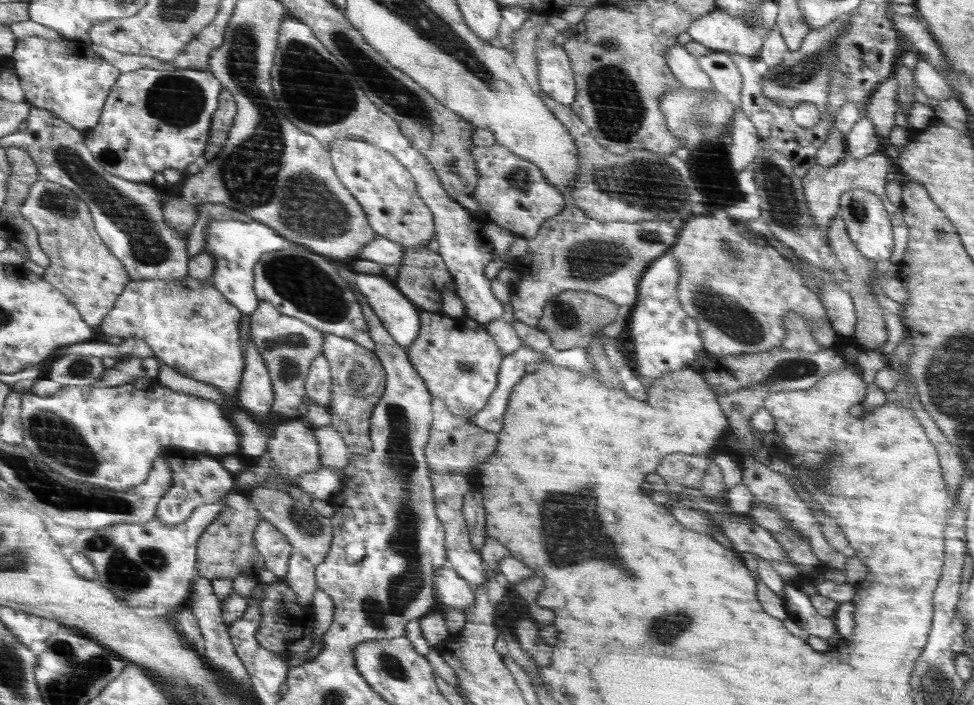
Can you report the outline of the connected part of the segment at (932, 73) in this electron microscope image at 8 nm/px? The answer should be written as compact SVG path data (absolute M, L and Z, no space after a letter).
M919 60L913 72L913 80L916 86L926 94L928 98L939 101L947 101L954 96L954 90L948 78L942 72L937 72L934 67L925 61Z

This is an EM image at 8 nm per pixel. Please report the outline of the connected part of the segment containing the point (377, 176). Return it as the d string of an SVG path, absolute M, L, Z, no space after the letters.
M363 139L335 140L324 146L332 157L333 167L342 184L354 192L358 200L362 200L361 208L370 212L369 224L377 235L408 248L435 245L436 223L433 221L433 211L421 199L412 173L393 153Z

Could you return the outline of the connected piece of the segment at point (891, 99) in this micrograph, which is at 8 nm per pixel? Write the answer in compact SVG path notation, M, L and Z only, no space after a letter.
M893 75L879 84L879 87L863 106L866 114L870 115L872 124L883 142L897 123L896 92L898 92L898 82Z

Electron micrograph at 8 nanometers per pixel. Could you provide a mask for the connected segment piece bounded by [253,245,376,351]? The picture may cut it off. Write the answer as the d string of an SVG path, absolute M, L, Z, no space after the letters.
M298 245L262 255L253 273L257 296L273 304L282 314L297 318L325 334L346 337L371 351L375 349L376 342L369 331L364 309L334 261Z

